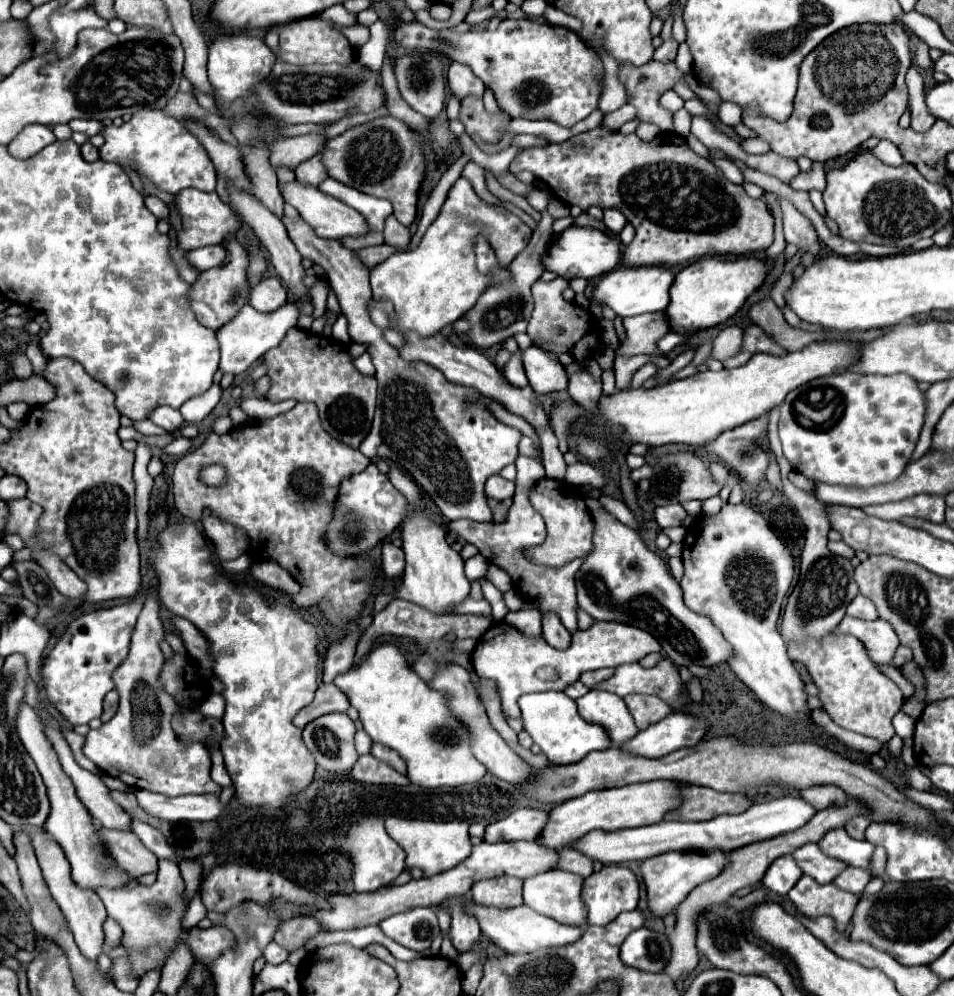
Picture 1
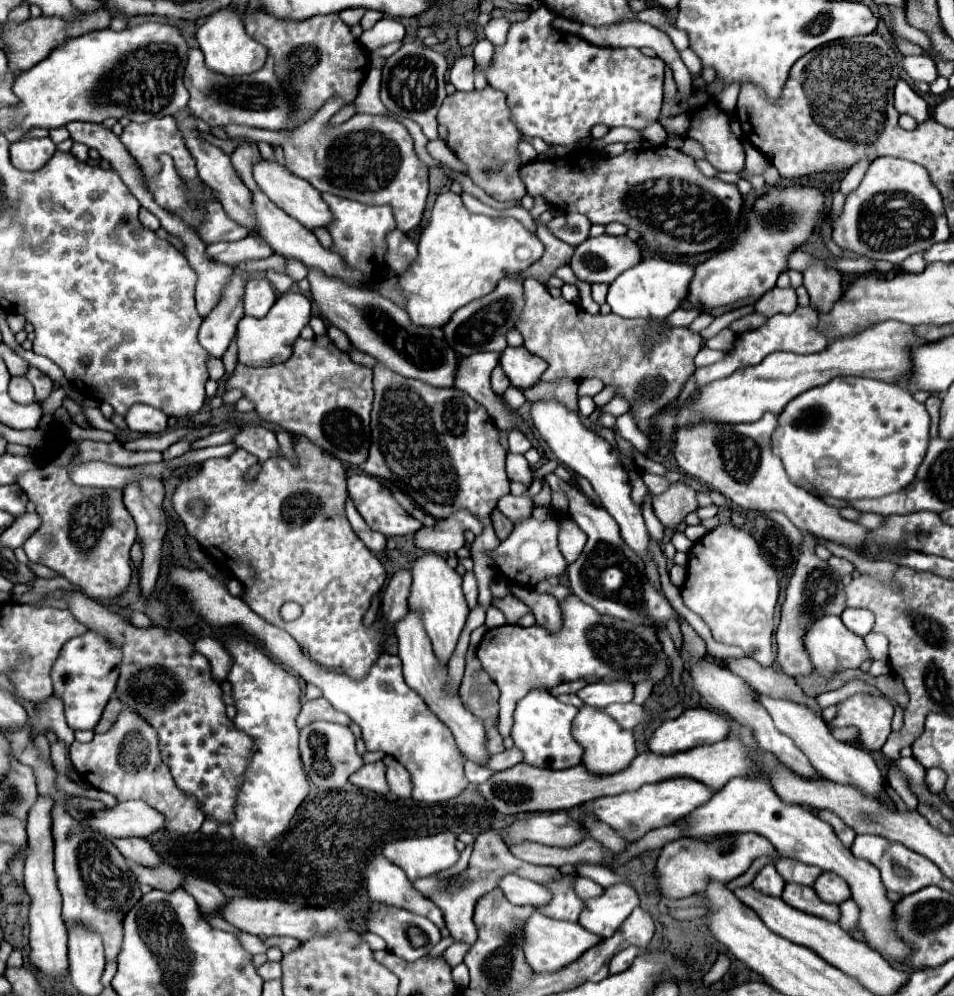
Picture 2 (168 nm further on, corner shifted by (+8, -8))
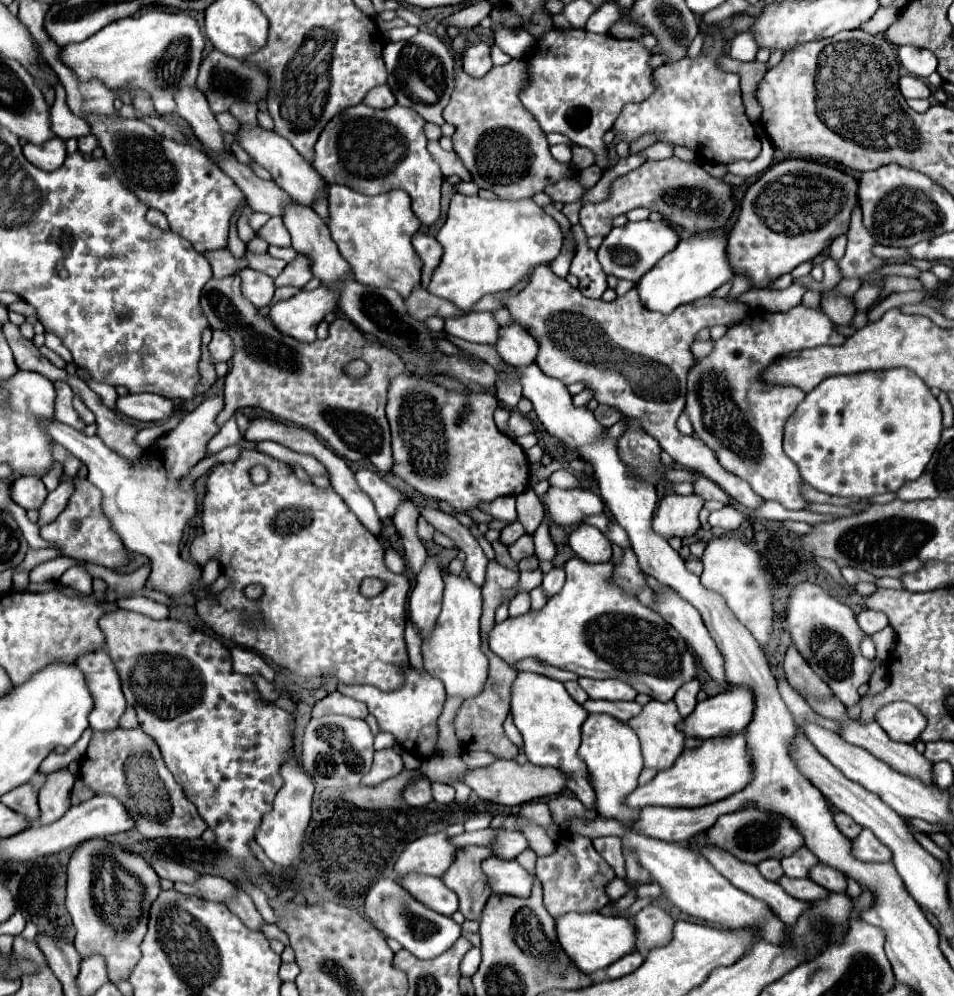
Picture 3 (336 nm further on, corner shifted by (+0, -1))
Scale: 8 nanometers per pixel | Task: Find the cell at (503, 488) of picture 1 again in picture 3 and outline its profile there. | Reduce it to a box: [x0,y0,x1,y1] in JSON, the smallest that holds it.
[516,489,544,535]

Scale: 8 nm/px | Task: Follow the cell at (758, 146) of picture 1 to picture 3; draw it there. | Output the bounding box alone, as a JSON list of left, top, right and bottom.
[612,33,760,165]

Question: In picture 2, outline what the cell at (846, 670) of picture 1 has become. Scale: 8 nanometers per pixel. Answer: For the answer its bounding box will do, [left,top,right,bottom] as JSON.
[828,692,894,750]

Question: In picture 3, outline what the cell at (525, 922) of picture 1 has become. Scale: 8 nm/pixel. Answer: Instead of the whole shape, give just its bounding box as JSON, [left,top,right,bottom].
[556,913,638,973]

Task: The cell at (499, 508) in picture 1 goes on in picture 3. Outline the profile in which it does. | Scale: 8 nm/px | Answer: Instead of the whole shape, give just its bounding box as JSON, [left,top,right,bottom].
[500,521,526,545]

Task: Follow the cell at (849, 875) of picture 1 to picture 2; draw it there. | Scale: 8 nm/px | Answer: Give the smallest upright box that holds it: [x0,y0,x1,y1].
[814,872,852,904]

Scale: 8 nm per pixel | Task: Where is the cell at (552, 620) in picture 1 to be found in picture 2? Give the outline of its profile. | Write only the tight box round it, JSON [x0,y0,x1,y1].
[512,586,562,632]

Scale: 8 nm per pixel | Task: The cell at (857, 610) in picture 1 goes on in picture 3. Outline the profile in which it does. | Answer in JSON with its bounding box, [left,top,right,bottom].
[856,609,888,635]

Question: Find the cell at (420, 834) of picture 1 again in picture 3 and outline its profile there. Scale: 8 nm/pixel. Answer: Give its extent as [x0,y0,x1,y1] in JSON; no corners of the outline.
[394,831,456,877]

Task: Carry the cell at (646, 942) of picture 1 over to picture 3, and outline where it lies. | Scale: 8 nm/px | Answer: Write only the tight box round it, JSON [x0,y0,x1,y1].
[606,953,644,979]

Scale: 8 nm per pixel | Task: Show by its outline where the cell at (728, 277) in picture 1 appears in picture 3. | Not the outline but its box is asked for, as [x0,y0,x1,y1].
[728,159,858,289]

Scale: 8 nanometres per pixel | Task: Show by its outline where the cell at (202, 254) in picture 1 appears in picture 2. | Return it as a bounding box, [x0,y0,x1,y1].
[206,236,272,266]

